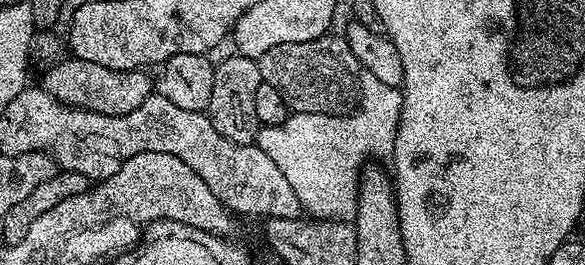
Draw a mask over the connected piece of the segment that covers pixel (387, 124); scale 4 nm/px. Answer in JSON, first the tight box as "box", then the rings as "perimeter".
{"box":[255,88,403,220],"perimeter":[[[388,88],[383,91],[384,98],[368,98],[361,97],[359,104],[364,108],[364,114],[356,114],[356,118],[294,118],[291,114],[283,119],[283,122],[277,126],[261,125],[259,134],[256,135],[255,145],[262,148],[262,152],[266,152],[266,156],[270,156],[270,160],[274,160],[274,164],[278,164],[278,168],[282,168],[282,176],[286,176],[286,181],[290,183],[290,188],[294,188],[294,192],[298,196],[301,207],[313,219],[316,220],[352,220],[356,217],[356,201],[358,200],[358,184],[360,183],[360,171],[364,169],[368,158],[371,154],[391,155],[394,144],[396,143],[396,129],[400,123],[400,113],[402,112],[403,93],[396,88]]]}

